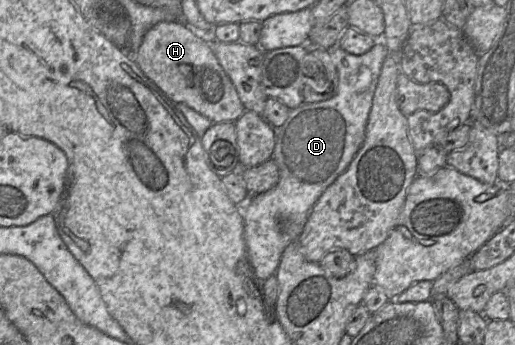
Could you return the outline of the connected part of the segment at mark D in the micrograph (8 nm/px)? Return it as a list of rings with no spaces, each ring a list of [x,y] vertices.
[[[377,41],[368,52],[362,55],[350,54],[346,52],[345,50],[343,50],[342,48],[340,48],[338,45],[336,45],[333,49],[331,49],[330,53],[331,53],[332,60],[336,66],[338,77],[339,77],[337,94],[329,100],[316,102],[316,103],[303,103],[299,107],[289,111],[289,115],[285,123],[279,128],[275,128],[276,129],[276,144],[275,144],[275,148],[273,151],[272,159],[276,162],[279,168],[279,174],[280,174],[279,182],[272,189],[263,193],[250,196],[245,202],[245,204],[238,205],[239,207],[242,208],[242,216],[243,216],[243,222],[244,222],[244,238],[245,238],[249,260],[250,260],[252,269],[254,271],[255,277],[257,278],[257,280],[259,280],[262,283],[271,275],[276,273],[283,251],[290,243],[294,241],[290,239],[287,235],[283,234],[278,229],[277,220],[279,218],[301,218],[302,221],[307,221],[308,214],[310,213],[316,201],[323,194],[323,192],[348,168],[353,158],[355,157],[359,149],[361,148],[365,139],[366,125],[367,125],[369,113],[372,107],[373,97],[374,97],[377,82],[379,79],[379,75],[381,73],[384,60],[386,56],[389,54],[386,46],[384,45],[382,41]]]

